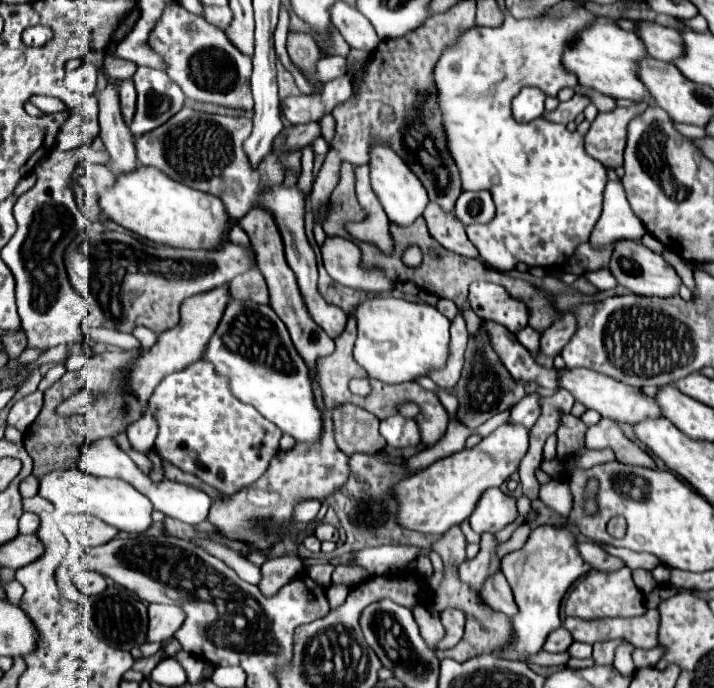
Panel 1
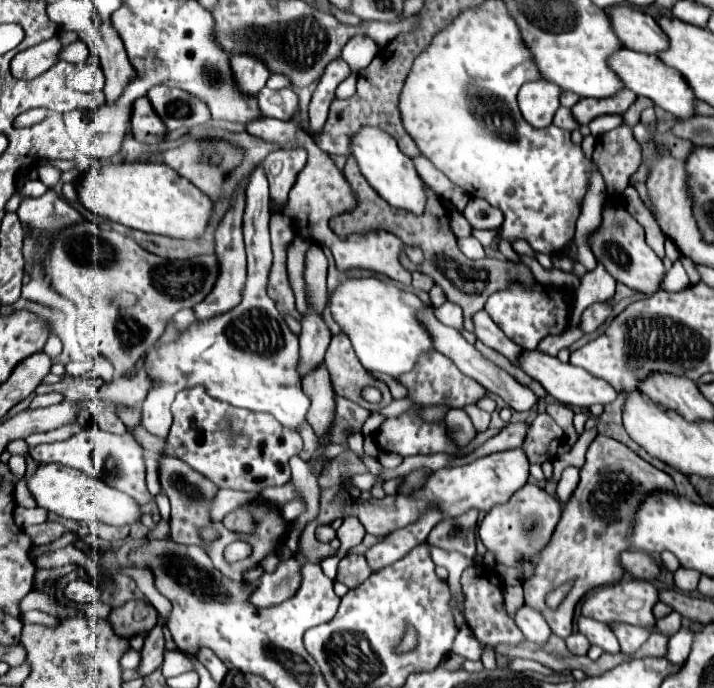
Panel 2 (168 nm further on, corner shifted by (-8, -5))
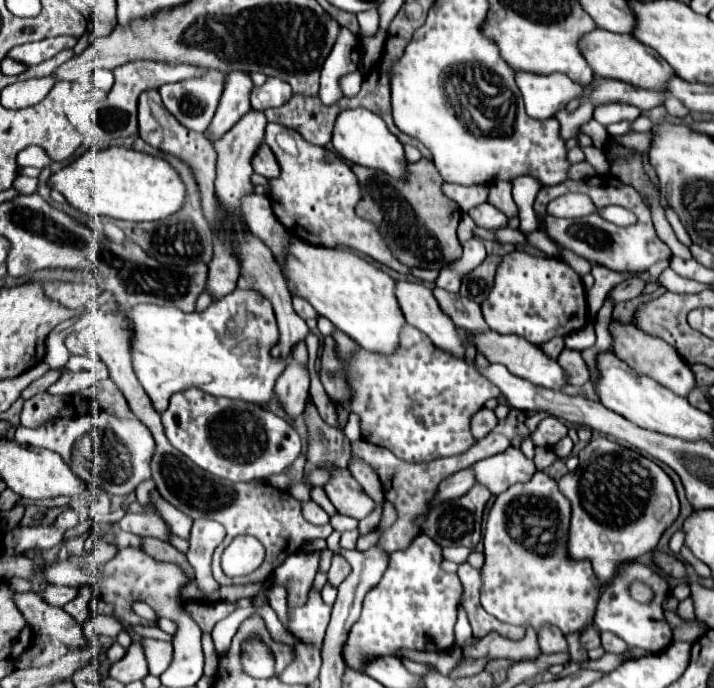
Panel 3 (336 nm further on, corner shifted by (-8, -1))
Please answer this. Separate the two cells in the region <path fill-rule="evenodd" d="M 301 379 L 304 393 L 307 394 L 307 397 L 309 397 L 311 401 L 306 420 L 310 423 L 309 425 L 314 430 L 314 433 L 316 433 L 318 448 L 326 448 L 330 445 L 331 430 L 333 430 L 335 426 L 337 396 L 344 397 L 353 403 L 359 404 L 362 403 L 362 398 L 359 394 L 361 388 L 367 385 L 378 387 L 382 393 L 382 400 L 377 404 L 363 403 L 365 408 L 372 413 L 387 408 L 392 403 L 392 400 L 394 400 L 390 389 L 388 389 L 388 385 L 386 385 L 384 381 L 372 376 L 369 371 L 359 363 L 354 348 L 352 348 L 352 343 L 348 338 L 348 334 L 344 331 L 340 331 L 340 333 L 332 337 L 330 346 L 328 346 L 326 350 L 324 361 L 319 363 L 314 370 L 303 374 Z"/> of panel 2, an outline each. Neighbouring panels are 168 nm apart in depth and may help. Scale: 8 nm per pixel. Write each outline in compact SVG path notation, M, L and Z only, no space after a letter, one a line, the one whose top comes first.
M340 331L340 333L332 337L323 363L328 366L332 386L337 396L344 397L353 403L359 404L362 403L362 398L359 394L361 388L367 385L378 387L382 393L382 400L377 404L363 403L365 408L372 413L387 408L392 403L392 400L394 400L390 389L388 389L388 385L384 381L372 376L359 363L346 332Z
M323 362L301 376L304 393L310 398L311 405L306 420L316 433L318 448L330 445L331 430L335 426L336 392L328 366Z

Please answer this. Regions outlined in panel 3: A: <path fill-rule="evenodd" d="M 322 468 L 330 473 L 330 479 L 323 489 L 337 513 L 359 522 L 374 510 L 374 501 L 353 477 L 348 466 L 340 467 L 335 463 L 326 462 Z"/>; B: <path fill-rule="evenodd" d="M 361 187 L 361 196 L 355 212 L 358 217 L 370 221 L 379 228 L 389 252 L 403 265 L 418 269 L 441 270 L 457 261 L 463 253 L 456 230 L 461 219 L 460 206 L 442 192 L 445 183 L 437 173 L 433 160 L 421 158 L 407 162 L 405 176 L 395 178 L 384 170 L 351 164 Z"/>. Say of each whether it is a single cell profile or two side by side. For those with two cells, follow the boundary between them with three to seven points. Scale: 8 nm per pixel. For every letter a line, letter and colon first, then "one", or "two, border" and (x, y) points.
A: one
B: one

